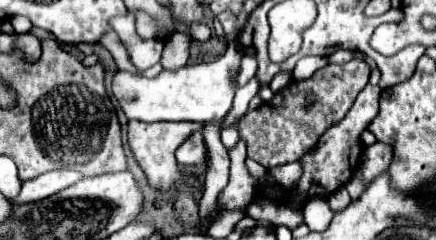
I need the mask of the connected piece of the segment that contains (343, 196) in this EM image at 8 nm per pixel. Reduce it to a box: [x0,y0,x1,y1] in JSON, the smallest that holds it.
[328,186,351,212]

